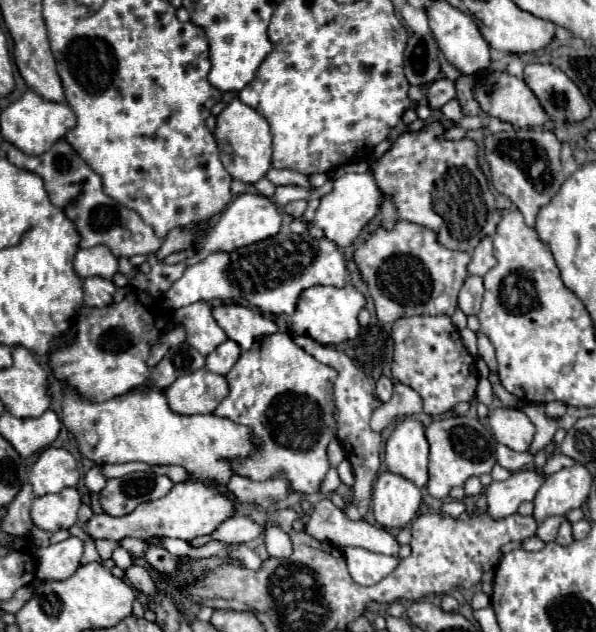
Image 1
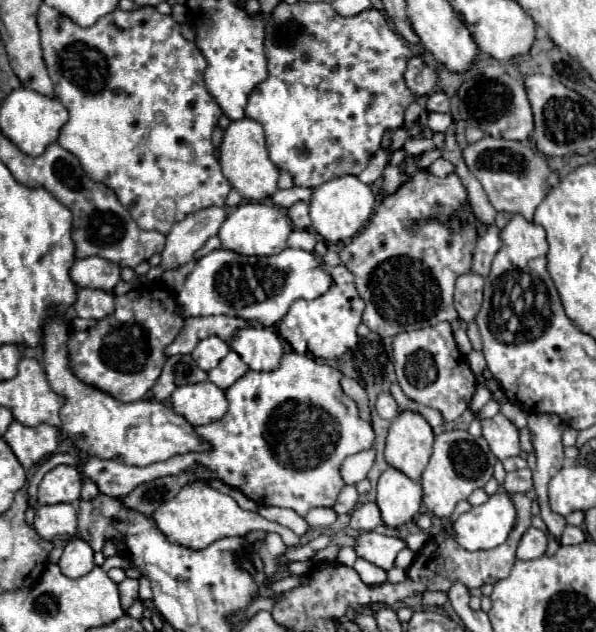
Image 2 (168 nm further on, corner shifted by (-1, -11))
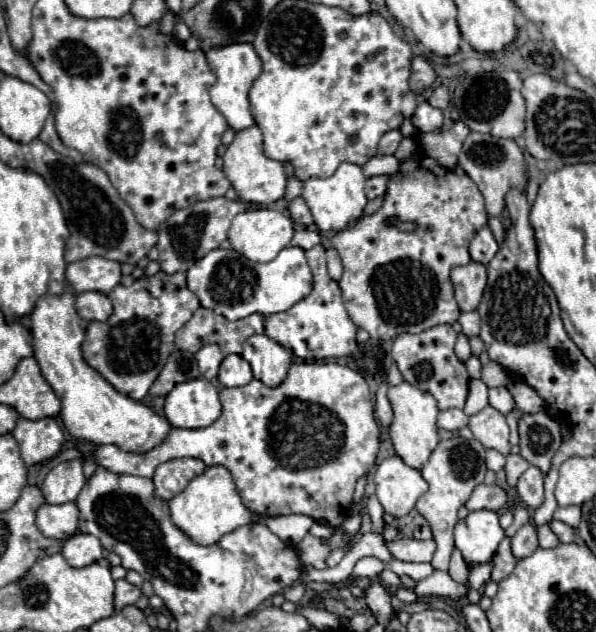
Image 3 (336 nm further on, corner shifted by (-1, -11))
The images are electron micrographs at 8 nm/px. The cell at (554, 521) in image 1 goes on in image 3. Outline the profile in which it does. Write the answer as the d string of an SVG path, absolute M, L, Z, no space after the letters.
M531 523L523 525L511 539L511 549L513 549L513 555L517 559L533 555L533 551L537 547L539 547L539 539L537 539L537 531L535 531L535 527Z

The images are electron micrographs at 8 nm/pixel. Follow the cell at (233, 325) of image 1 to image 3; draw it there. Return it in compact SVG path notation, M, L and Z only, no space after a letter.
M263 333L251 335L243 343L241 357L251 365L255 379L261 379L269 387L279 385L293 363L293 355Z

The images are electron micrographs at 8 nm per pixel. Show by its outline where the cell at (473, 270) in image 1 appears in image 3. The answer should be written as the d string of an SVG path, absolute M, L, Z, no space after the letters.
M483 227L481 231L477 231L477 235L473 237L473 241L469 245L471 261L487 265L493 259L493 255L497 253L497 249L499 249L499 245L497 245L493 233L489 231L489 227Z

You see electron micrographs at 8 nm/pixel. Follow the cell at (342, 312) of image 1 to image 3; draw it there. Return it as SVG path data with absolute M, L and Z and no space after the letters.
M315 245L305 255L313 273L313 291L309 297L301 299L291 309L277 315L269 315L265 321L265 335L275 339L279 345L283 345L301 359L329 359L351 355L358 348L355 341L357 325L347 315L339 283L327 275L325 249L321 245Z

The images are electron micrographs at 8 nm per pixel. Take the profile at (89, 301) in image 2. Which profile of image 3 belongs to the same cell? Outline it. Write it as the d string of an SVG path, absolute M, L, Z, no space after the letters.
M85 291L75 295L75 309L85 321L105 321L113 313L111 299L99 291Z

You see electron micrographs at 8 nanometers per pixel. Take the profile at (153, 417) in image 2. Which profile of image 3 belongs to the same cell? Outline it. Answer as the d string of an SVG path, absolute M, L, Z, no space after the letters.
M43 295L31 313L31 333L35 359L61 399L61 421L65 429L75 437L95 445L117 445L129 453L149 453L163 443L171 431L165 417L157 415L149 405L133 401L127 395L115 391L95 369L91 369L81 355L81 343L85 337L83 321L73 307L73 295Z

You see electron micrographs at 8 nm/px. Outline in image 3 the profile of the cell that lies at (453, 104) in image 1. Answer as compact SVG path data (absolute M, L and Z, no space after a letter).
M425 101L415 109L413 125L419 131L439 131L443 127L443 113L441 109L435 109Z

